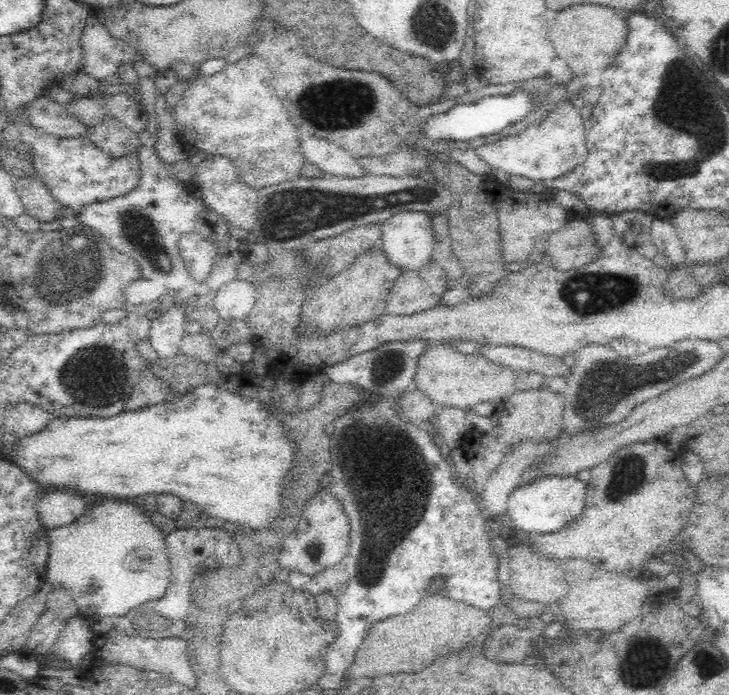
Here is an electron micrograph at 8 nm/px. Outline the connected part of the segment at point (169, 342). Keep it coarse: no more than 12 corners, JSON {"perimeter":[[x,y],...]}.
{"perimeter":[[174,305],[151,321],[146,340],[160,359],[181,352],[187,320]]}

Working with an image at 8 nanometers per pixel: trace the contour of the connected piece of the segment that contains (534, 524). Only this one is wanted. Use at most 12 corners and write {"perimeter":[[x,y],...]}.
{"perimeter":[[576,476],[514,488],[504,524],[533,535],[562,530],[586,506]]}

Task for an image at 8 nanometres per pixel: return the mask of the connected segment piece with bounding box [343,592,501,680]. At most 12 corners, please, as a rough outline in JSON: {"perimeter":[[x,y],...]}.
{"perimeter":[[440,592],[367,630],[343,679],[420,672],[500,618]]}

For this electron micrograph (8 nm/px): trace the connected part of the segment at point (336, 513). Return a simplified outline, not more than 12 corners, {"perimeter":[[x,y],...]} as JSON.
{"perimeter":[[326,488],[285,536],[280,567],[306,575],[348,554],[350,521]]}

